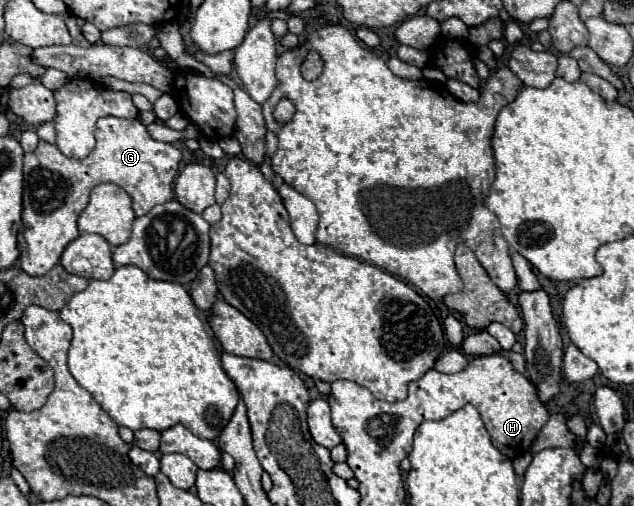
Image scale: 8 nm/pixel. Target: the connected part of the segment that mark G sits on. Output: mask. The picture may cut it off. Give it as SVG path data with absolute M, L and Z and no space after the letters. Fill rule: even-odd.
M103 117L97 121L97 145L93 153L85 159L71 159L65 157L55 145L49 145L45 141L39 141L39 147L33 153L25 155L25 183L23 183L23 231L17 237L19 245L19 265L27 275L45 275L51 267L55 267L61 259L63 249L79 237L77 229L77 219L79 213L85 209L89 201L89 193L95 185L99 183L115 183L123 187L131 199L133 199L133 211L137 217L147 215L155 205L167 203L173 199L173 179L177 175L179 163L181 163L181 149L177 149L173 143L161 143L155 141L149 133L147 127L139 119L119 119L119 117Z

